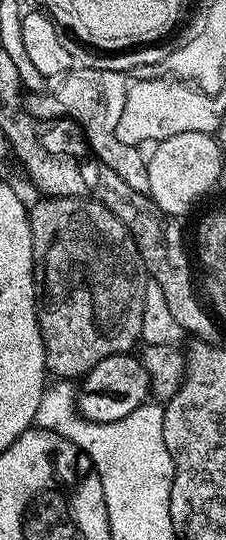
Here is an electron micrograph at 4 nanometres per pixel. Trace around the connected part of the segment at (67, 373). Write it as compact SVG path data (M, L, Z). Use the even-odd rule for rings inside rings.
M59 196L57 198L41 197L38 198L39 201L34 207L30 206L28 208L29 212L29 224L31 225L31 241L33 242L33 262L35 264L36 270L40 272L39 275L39 302L37 305L37 324L41 330L41 336L43 337L43 349L45 350L45 369L50 376L56 377L58 380L70 380L77 381L82 377L88 375L91 369L95 369L95 365L99 365L99 361L103 361L107 357L112 355L124 355L126 353L132 352L134 350L133 346L138 345L141 339L141 330L143 329L143 311L144 311L144 297L146 296L146 286L147 281L150 279L149 270L145 268L145 262L139 249L137 248L136 241L133 239L133 235L130 231L125 228L125 222L111 213L110 209L104 207L96 198L77 198L75 196Z

